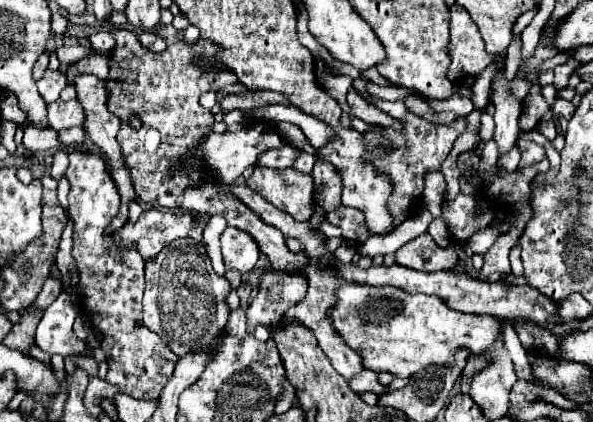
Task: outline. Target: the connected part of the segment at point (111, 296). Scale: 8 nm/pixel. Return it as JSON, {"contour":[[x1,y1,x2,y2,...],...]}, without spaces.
{"contour":[[71,152,69,154,69,168,67,168,67,180,71,186,69,192,69,210,71,218,75,222,75,232,73,232,73,260,79,268,79,288,81,288,81,298,83,298,83,308,85,314,91,322,91,326,101,334,101,350,107,354,107,382,119,386,121,392,129,394,131,398,139,400,153,400,161,394,165,388,167,380,171,380,171,374,177,364,177,356,169,350,169,346,151,330,145,328,143,316,141,316,141,298,143,298,143,288,145,288,145,264,139,252,135,248,115,248,115,236,105,234,107,226,111,220,119,214,121,200,119,192,115,188,115,182,111,180,103,158,89,154,89,152]]}

